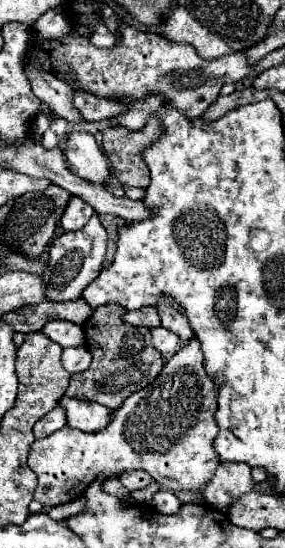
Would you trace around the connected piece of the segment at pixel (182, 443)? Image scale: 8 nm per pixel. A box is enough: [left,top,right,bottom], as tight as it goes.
[28,339,220,507]

